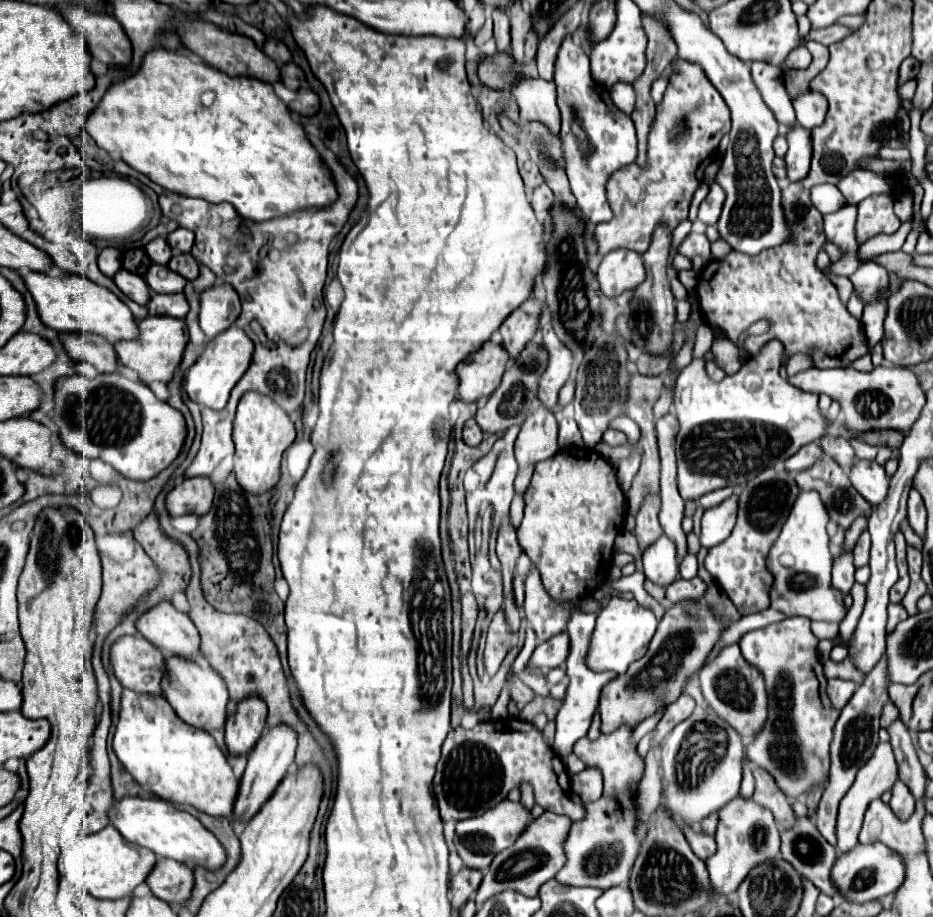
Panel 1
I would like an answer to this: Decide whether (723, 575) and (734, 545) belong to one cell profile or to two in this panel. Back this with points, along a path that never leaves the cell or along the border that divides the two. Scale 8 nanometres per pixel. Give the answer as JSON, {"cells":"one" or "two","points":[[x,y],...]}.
{"cells":"one","points":[[722,556]]}

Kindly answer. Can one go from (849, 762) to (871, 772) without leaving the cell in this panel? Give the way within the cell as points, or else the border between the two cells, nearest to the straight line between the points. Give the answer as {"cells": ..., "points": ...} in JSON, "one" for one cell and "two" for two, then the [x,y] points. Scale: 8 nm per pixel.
{"cells":"two","points":[[836,844],[835,826],[840,801],[854,784],[857,772],[870,759],[879,742]]}

